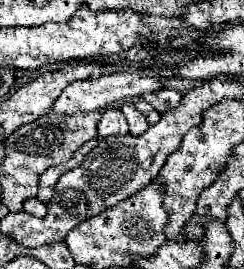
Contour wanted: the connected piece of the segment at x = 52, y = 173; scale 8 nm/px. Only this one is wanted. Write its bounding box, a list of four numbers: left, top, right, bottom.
[37,139,97,203]

